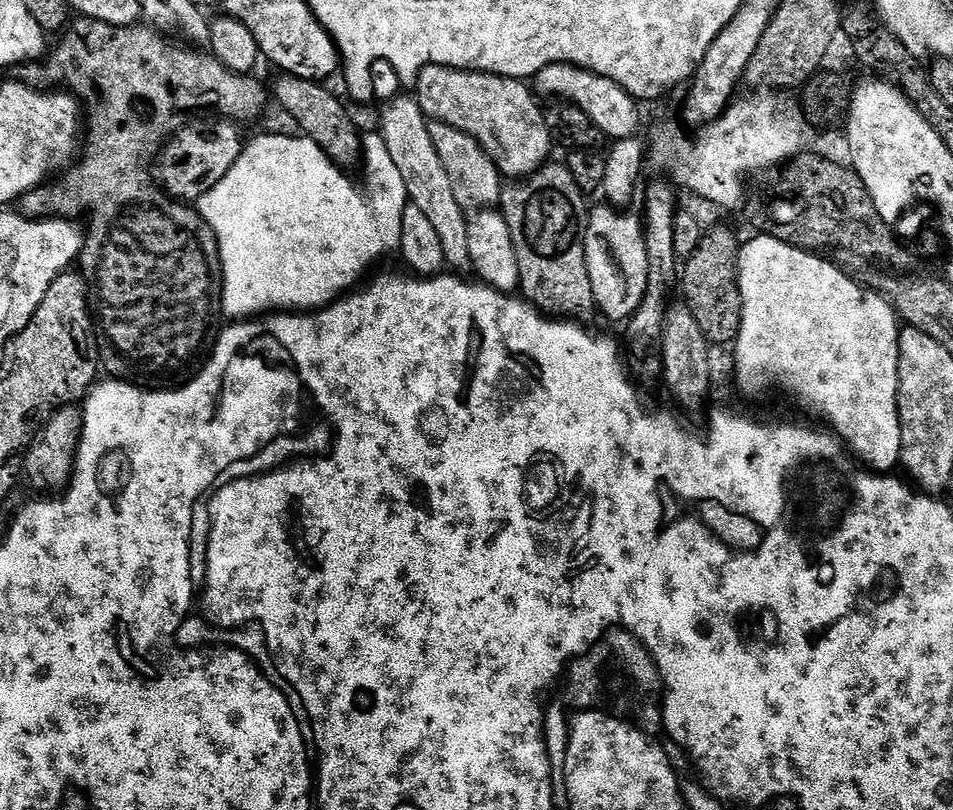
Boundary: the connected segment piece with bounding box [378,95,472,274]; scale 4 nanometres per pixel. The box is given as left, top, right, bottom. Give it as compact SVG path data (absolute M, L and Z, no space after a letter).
M411 95L392 99L380 114L379 135L386 142L390 158L393 159L406 185L409 201L425 214L437 231L441 241L445 265L457 273L464 274L472 269L470 262L467 215L454 196L450 177L445 164L441 162L438 151L428 132L427 117L415 97Z

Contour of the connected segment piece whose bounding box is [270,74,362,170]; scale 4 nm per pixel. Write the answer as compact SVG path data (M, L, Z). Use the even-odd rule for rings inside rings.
M287 74L277 75L276 85L271 85L270 92L276 100L292 115L292 120L301 128L307 139L315 142L332 163L341 170L349 170L362 160L362 132L356 129L350 113L344 104L323 83Z

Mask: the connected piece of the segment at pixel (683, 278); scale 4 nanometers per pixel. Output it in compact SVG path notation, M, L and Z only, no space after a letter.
M712 228L701 235L698 250L690 254L690 258L683 261L682 275L679 277L679 287L684 287L683 303L687 304L696 322L701 326L702 334L712 346L717 344L731 345L740 333L742 322L742 294L740 293L740 259L741 241L736 241L736 236L728 228Z

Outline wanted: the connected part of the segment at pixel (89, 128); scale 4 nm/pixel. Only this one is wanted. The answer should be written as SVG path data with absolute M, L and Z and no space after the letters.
M80 16L59 33L57 40L60 41L52 52L52 60L58 71L76 76L74 95L82 105L82 112L86 117L86 139L82 144L82 158L77 159L67 169L66 174L57 179L61 179L57 184L45 182L20 197L18 208L23 215L33 220L76 218L79 212L92 212L92 225L86 228L84 246L78 257L79 267L88 273L95 263L94 257L99 256L109 215L114 212L117 199L127 196L130 190L137 187L135 184L147 182L148 167L151 164L153 167L166 141L177 131L178 126L183 125L193 114L211 113L208 112L211 108L217 108L221 117L241 126L247 125L247 120L256 120L263 114L268 100L270 104L270 92L255 80L255 75L231 72L229 68L222 66L222 62L216 60L211 51L168 44L169 37L151 26L123 28Z

